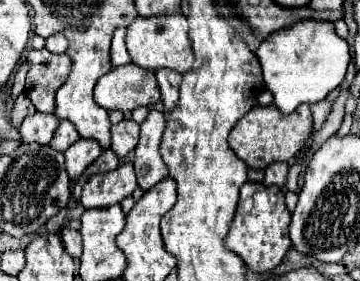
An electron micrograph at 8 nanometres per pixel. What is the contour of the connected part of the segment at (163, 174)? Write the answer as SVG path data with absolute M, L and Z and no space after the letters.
M150 111L146 121L140 125L140 143L136 147L134 171L142 191L152 189L156 183L168 177L168 169L160 157L160 141L166 127L162 111Z

